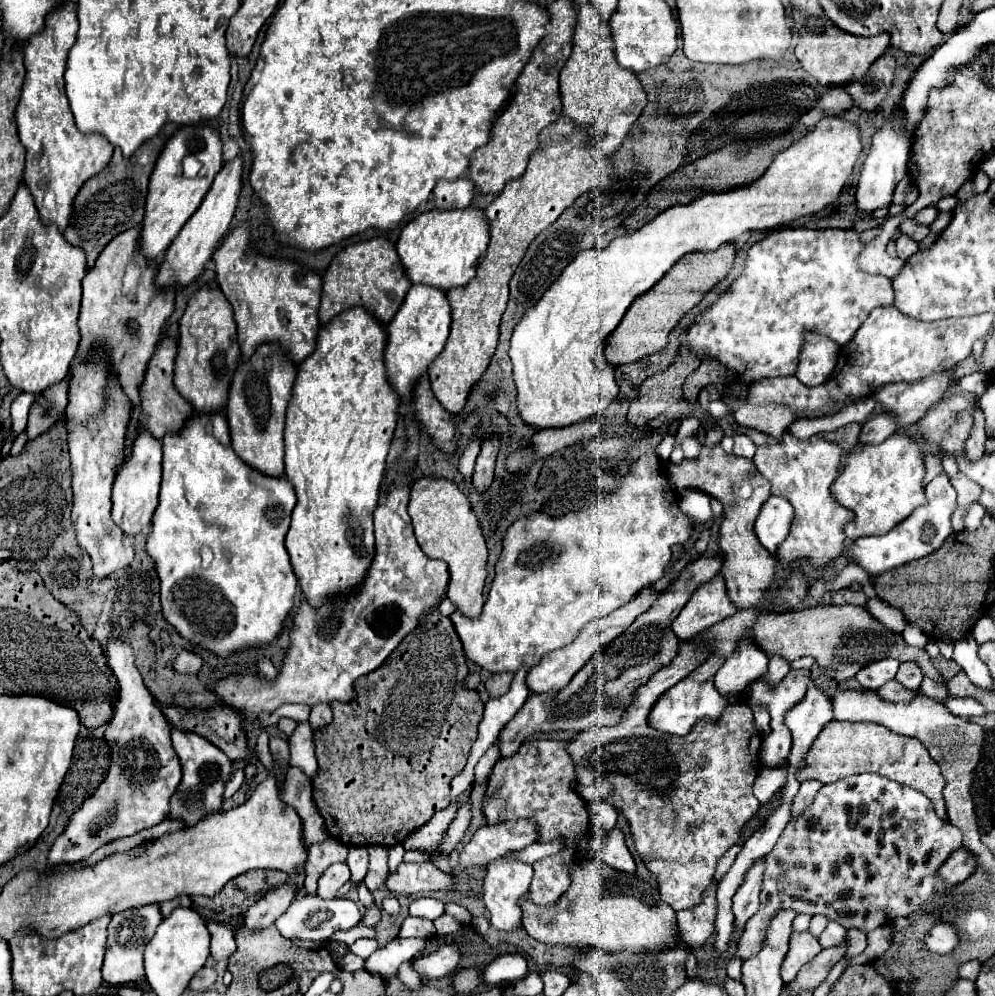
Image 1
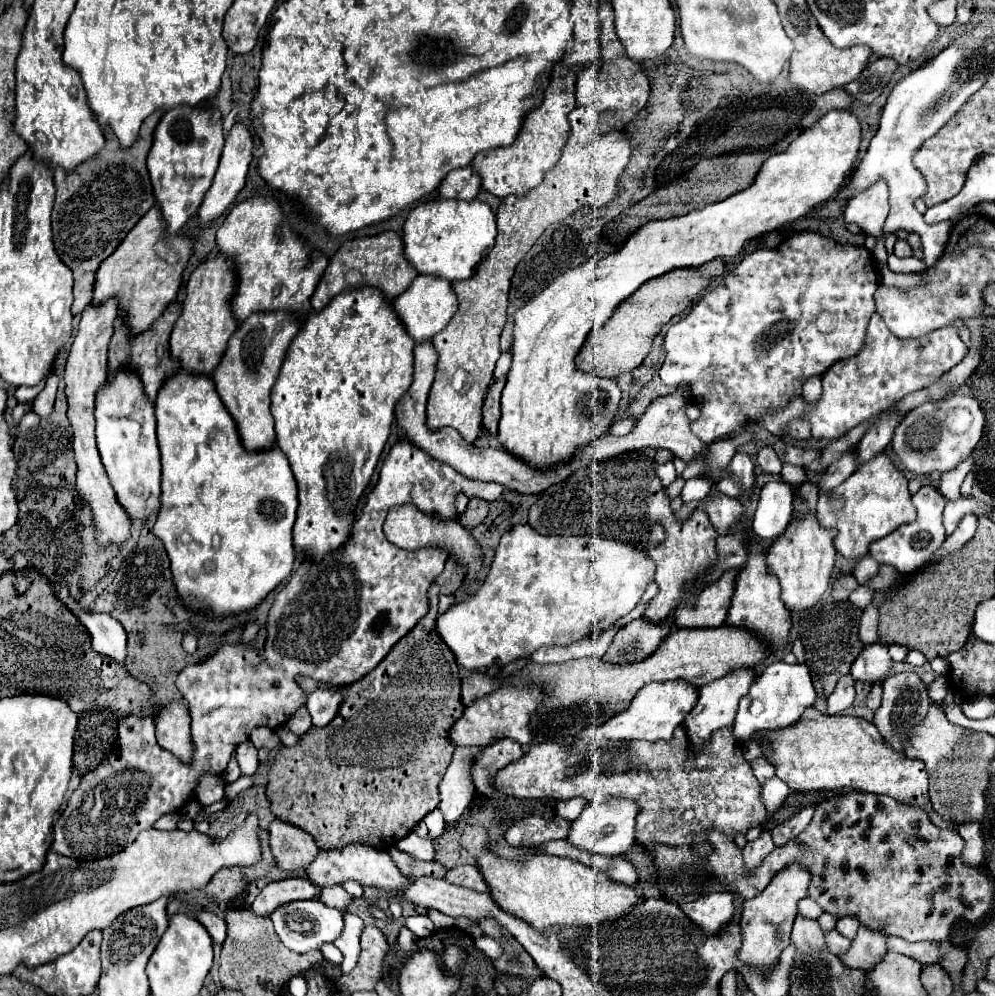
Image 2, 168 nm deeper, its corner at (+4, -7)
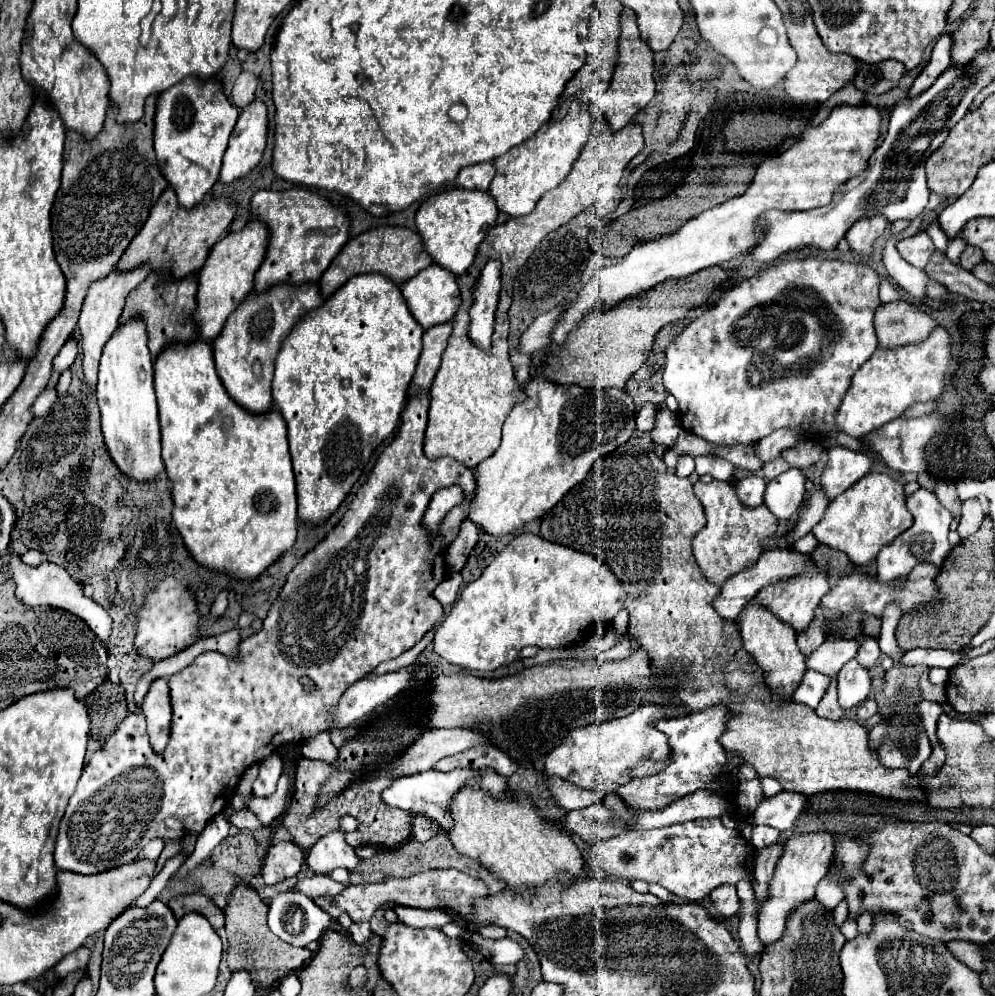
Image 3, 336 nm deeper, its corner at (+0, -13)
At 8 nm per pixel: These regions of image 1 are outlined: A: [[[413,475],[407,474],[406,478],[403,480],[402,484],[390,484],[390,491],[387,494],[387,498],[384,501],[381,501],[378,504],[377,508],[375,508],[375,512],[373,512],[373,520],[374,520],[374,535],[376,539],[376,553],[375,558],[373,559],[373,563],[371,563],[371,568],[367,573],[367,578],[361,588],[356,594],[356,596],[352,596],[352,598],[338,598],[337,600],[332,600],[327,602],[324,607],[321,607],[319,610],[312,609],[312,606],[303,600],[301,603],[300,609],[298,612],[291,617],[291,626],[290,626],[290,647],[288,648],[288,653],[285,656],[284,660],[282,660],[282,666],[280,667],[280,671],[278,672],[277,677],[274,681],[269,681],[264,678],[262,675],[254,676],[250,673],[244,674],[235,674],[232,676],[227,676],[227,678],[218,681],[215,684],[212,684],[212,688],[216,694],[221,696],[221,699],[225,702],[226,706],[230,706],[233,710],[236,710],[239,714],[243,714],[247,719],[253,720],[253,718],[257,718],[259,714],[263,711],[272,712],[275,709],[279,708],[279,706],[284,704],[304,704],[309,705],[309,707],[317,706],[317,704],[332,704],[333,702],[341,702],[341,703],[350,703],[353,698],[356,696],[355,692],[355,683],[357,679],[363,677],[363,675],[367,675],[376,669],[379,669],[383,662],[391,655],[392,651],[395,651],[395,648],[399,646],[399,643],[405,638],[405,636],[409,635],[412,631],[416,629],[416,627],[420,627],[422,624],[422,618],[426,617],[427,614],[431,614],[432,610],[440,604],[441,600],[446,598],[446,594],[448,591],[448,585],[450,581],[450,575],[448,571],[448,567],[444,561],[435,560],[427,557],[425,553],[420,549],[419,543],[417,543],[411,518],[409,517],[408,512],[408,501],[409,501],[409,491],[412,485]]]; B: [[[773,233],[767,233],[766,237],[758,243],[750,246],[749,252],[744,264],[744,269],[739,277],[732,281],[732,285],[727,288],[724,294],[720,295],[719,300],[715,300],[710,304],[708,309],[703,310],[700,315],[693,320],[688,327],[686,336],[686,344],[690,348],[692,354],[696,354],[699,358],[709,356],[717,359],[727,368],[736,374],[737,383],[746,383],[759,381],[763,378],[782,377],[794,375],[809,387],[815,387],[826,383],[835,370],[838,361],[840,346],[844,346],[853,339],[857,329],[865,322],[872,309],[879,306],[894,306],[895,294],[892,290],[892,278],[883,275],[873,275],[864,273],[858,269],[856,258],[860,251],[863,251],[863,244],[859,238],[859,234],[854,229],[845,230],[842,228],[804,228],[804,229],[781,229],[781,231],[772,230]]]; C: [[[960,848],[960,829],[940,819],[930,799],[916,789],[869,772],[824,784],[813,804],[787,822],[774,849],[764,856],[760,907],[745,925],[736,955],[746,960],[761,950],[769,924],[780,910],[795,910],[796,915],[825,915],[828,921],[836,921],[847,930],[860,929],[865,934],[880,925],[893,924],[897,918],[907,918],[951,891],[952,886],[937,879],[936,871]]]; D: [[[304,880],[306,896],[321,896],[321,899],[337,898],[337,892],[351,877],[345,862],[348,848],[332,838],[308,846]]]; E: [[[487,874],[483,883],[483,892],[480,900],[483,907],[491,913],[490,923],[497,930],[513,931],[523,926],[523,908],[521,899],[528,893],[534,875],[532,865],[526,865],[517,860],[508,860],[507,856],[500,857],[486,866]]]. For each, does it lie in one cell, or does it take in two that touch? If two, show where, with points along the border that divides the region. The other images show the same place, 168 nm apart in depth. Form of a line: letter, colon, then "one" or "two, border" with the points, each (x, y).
A: one
B: two, border (840, 345), (824, 334), (807, 330), (803, 334), (795, 375)
C: one
D: two, border (344, 862), (335, 861), (331, 863), (317, 877), (316, 893), (318, 895)
E: one

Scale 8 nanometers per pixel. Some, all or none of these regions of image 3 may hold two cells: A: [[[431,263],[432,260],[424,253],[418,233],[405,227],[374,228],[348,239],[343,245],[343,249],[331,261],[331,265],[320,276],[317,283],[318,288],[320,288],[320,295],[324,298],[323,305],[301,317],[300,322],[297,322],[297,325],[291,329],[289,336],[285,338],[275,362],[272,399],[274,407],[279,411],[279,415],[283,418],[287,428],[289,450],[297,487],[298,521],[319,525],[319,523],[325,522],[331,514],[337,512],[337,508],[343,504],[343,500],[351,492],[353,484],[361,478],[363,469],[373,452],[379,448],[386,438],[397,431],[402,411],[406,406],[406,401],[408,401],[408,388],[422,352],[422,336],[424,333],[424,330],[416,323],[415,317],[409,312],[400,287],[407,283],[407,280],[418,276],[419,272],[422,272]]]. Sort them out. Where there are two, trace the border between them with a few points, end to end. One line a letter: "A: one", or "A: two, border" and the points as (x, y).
A: two, border (399, 287), (381, 274), (358, 274), (353, 275), (333, 295), (324, 300)

